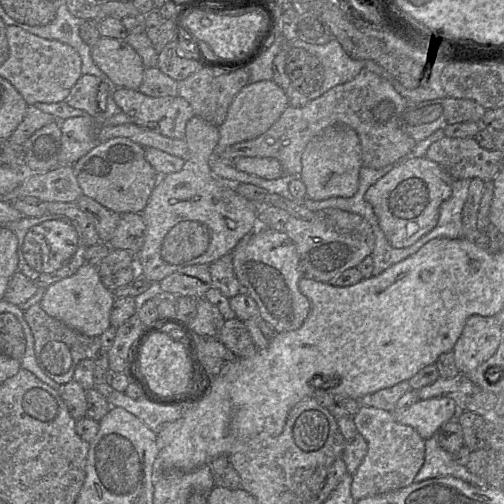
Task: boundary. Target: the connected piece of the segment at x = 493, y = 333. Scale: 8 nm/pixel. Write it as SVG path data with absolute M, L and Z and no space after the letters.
M494 316L469 317L453 349L460 374L467 374L493 356L500 340L501 326L495 322Z

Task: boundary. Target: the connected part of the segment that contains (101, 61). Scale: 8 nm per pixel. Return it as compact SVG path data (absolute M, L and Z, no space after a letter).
M101 36L91 47L91 56L116 88L138 90L145 66L126 40Z

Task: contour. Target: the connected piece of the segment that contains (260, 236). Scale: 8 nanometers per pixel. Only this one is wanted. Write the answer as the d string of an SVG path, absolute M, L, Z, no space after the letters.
M258 226L245 235L231 252L233 268L239 282L247 289L258 305L259 315L276 333L296 330L301 327L307 318L311 303L299 290L299 281L303 277L297 249L293 241L284 231L276 231L269 227Z

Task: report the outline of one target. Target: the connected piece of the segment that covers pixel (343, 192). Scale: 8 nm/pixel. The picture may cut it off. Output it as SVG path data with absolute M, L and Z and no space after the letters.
M332 124L316 134L302 153L300 178L306 186L306 197L320 201L332 197L350 198L359 186L362 149L357 133L345 124Z

